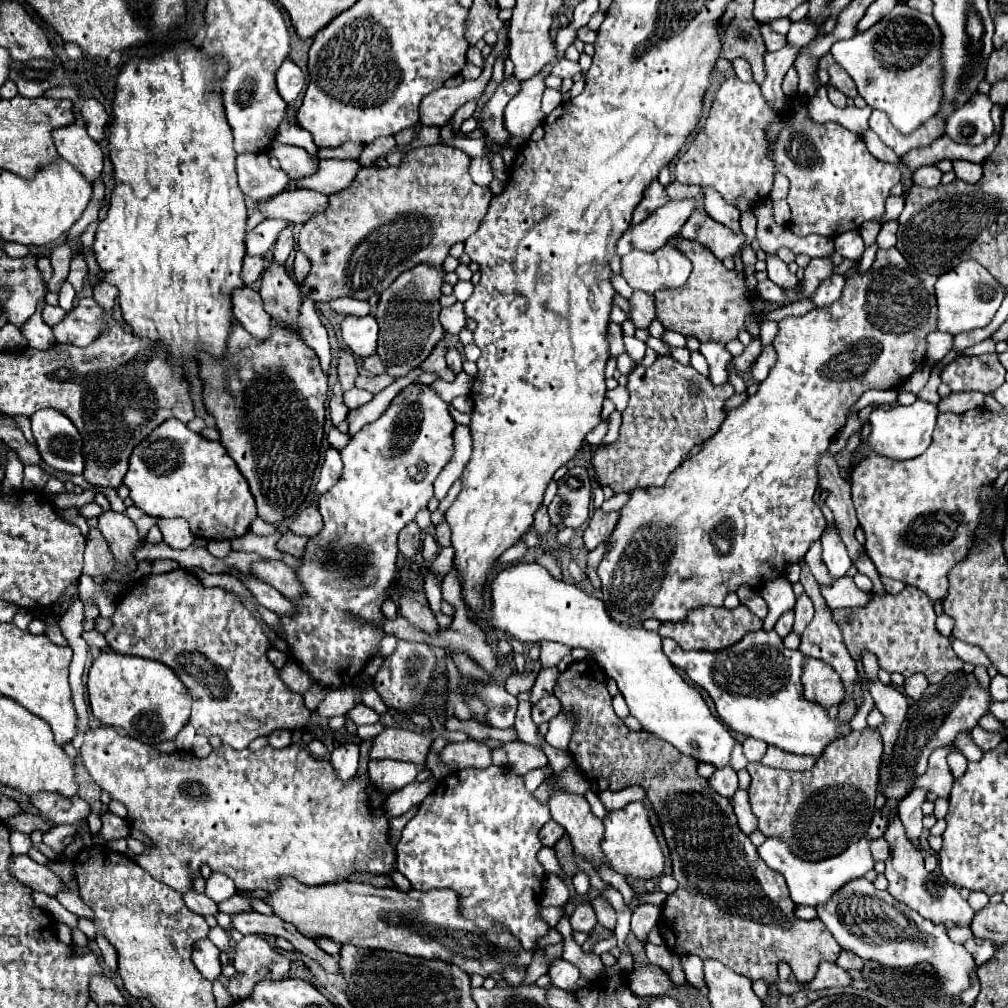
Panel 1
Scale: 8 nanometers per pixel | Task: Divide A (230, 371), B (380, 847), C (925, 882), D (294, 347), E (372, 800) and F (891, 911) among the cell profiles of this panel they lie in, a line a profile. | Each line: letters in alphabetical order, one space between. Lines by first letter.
A D
B E
C
F

